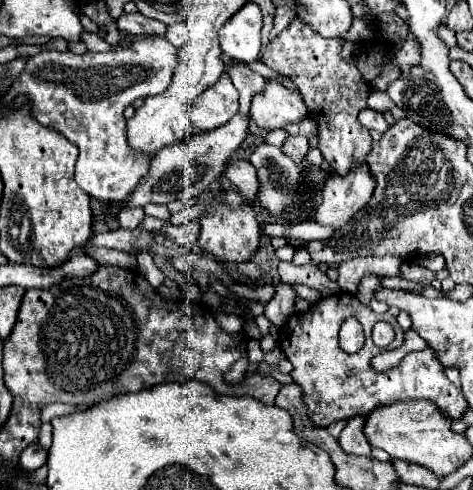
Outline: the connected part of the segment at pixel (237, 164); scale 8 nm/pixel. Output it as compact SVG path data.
M231 160L225 166L223 176L247 198L247 200L255 200L255 190L259 186L257 182L257 174L255 168L251 166L251 162L247 160Z

